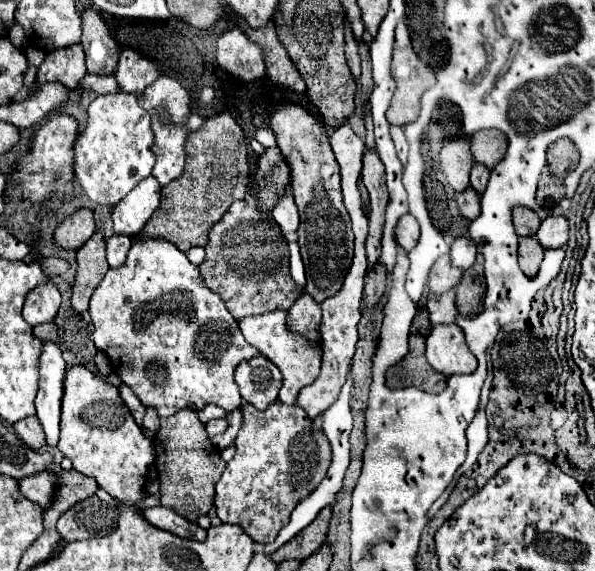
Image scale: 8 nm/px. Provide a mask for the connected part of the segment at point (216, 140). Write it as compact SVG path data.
M229 113L205 119L201 129L189 133L185 141L185 171L179 179L161 189L161 203L143 227L143 235L163 237L187 253L191 247L205 247L209 229L225 215L235 199L243 199L249 183L247 145L243 129Z

